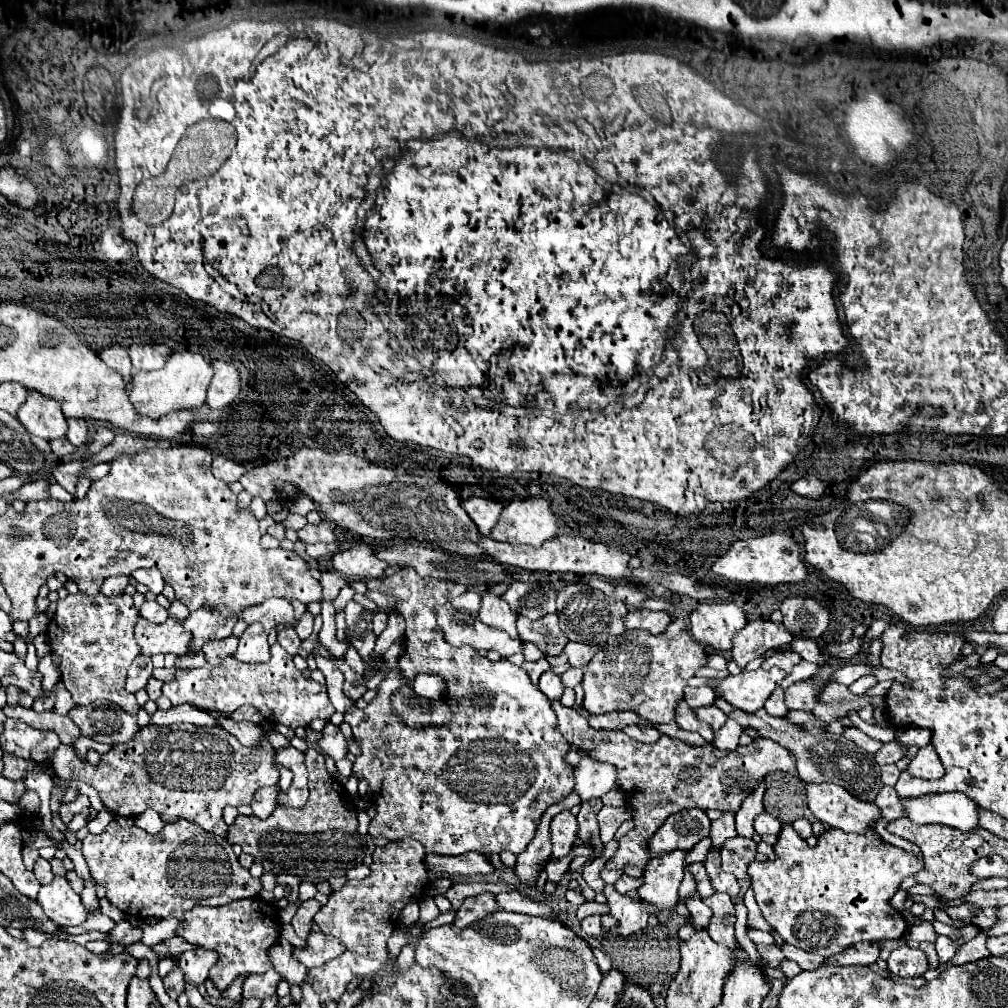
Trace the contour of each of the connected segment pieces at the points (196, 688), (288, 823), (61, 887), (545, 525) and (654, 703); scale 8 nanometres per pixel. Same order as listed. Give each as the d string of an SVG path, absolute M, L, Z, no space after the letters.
M276 642L272 646L272 658L266 664L246 664L238 662L234 656L226 656L222 664L212 666L206 662L202 668L178 670L174 680L164 682L162 694L170 698L172 704L190 702L200 708L230 716L244 704L250 704L262 712L262 716L272 724L284 724L292 730L298 726L308 726L314 718L330 720L336 712L330 704L326 684L306 678L292 662L292 656Z
M310 748L304 752L304 764L308 768L308 772L312 772L310 776L310 798L302 808L292 808L292 806L276 806L276 810L270 814L270 818L260 820L258 816L236 816L234 824L228 826L226 832L226 840L230 844L238 844L242 846L242 850L246 854L252 854L256 858L258 864L264 866L266 872L272 874L294 874L300 880L308 880L308 882L322 882L328 880L330 876L344 876L348 868L354 868L358 864L362 864L364 856L366 856L366 838L358 834L358 812L356 806L350 798L350 794L346 792L346 788L342 786L342 782L338 782L332 774L328 774L326 766L324 766L326 758L322 752Z
M54 878L50 884L44 884L36 900L42 904L44 914L60 926L80 926L88 918L88 910L66 878Z
M542 496L510 502L502 510L502 516L492 532L494 540L530 546L540 546L554 536L558 536L556 514L552 512L550 500Z
M672 618L668 628L662 634L652 634L644 630L626 630L620 636L610 636L606 644L600 648L600 652L584 666L584 702L582 706L590 714L606 714L610 710L632 710L638 716L666 724L676 720L676 708L684 700L684 688L688 680L696 674L698 668L708 664L708 654L700 642L696 642L688 630L686 622L682 618Z

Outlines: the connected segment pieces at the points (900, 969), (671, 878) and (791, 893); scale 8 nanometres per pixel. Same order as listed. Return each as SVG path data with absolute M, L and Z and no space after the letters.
M908 944L896 948L888 958L888 970L900 978L916 978L924 976L928 970L928 958L926 952L920 948L910 948Z
M674 850L650 860L644 870L646 882L638 888L640 900L656 910L674 910L680 902L678 888L684 878L684 858L686 854L682 850Z
M788 822L782 824L774 854L776 860L750 864L750 882L762 916L778 930L782 940L830 958L864 940L902 938L906 920L888 900L906 876L924 868L922 858L892 844L882 844L878 836L846 834L838 828L826 830L818 836L816 846L808 846Z

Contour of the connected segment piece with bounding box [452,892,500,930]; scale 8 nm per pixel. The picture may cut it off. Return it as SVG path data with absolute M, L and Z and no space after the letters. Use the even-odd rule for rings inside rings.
M482 892L478 896L470 896L462 902L462 906L456 910L456 916L454 916L454 922L452 926L458 930L462 928L468 928L472 926L474 922L486 918L486 916L492 916L494 912L498 912L500 906L496 902L496 896L492 892Z

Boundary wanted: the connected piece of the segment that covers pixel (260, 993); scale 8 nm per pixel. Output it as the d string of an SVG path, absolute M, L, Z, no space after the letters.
M268 970L264 974L250 974L244 980L242 998L260 998L260 1000L264 1000L266 996L276 994L278 980L280 980L280 974L276 970Z

